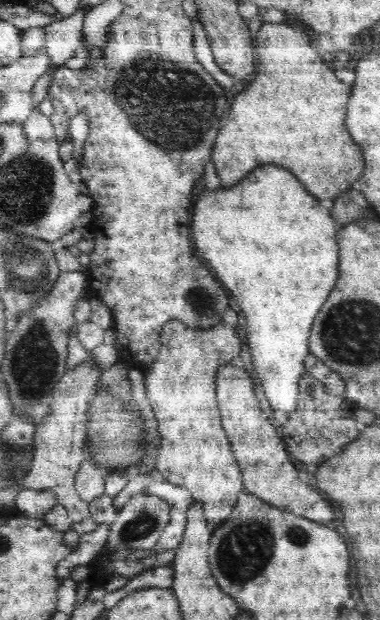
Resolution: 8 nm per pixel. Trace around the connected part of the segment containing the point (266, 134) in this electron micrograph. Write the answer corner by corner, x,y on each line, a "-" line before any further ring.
263,24
255,38
255,52
259,62
257,76
287,78
255,78
253,84
233,100
231,112
221,126
213,148
213,164
221,178
221,186
231,188
241,182
253,168
259,168
261,164
275,164
293,172
309,194
335,200
341,192
351,188
363,172
363,156
345,128
351,86
339,82
333,70
329,70
327,64
319,60
317,52
309,48
309,36
289,24

